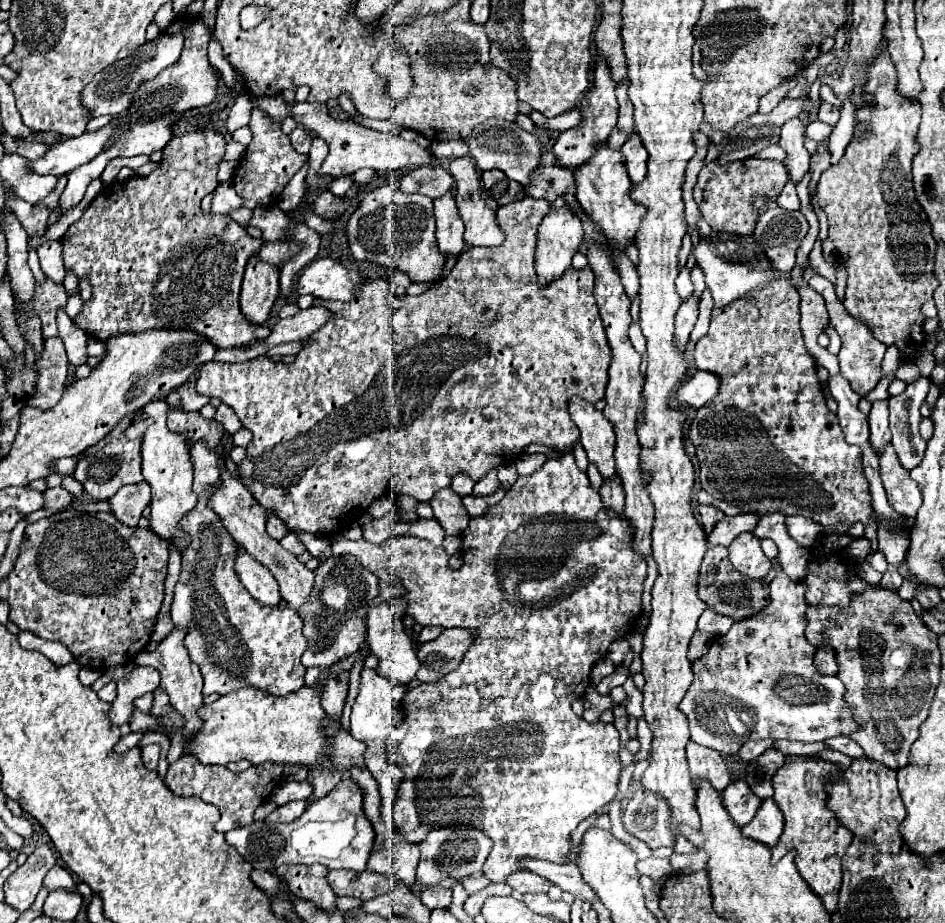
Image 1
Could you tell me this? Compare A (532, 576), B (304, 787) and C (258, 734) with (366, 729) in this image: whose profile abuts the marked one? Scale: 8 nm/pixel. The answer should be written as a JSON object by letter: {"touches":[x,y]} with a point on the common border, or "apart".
{"A":{"touches":[404,715]},"B":"apart","C":{"touches":[365,747]}}

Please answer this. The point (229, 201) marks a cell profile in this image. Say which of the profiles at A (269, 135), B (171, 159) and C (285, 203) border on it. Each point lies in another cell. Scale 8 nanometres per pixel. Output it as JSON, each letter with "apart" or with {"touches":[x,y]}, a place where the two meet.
{"A":{"touches":[237,193]},"B":{"touches":[219,214]},"C":"apart"}

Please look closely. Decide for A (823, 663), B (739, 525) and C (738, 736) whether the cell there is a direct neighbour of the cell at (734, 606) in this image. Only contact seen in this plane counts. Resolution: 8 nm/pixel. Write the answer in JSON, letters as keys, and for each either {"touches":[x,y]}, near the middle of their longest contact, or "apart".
{"A":"apart","B":{"touches":[719,545]},"C":{"touches":[760,610]}}

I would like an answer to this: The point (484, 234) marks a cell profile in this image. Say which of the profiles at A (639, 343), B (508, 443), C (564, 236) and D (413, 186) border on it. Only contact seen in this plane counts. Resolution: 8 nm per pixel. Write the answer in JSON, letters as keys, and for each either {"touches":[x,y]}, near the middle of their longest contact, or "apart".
{"A":"apart","B":{"touches":[493,245]},"C":"apart","D":{"touches":[451,176]}}

